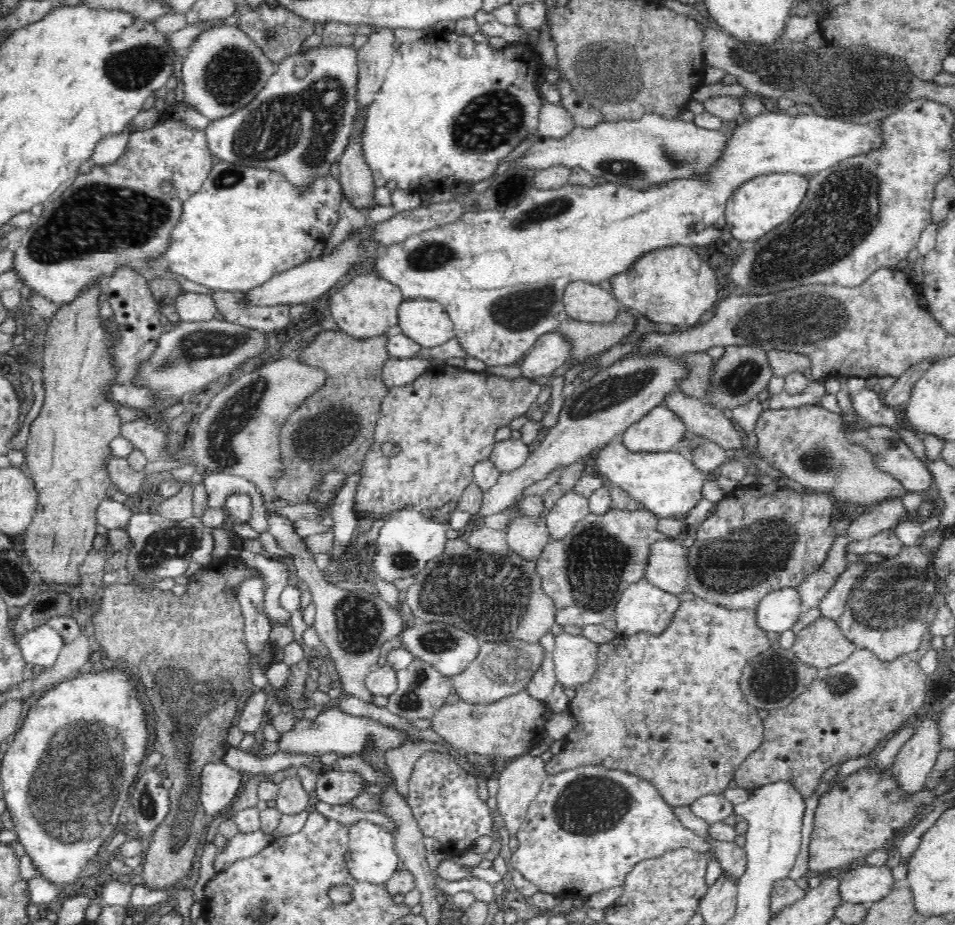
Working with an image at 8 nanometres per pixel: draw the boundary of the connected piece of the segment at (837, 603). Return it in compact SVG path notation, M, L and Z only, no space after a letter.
M856 560L847 564L844 572L840 573L837 582L826 597L819 603L821 615L837 621L844 612L845 604L856 582L860 580L869 569L866 560Z

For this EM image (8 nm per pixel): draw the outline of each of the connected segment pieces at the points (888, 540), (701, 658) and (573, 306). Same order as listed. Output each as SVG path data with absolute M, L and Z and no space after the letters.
M889 528L876 533L870 538L850 542L848 551L859 555L875 553L881 555L883 559L888 559L901 555L904 546L897 536L896 529Z
M696 597L694 600L680 602L676 607L676 612L672 614L668 626L660 634L636 632L632 636L618 635L613 640L599 645L595 673L589 681L576 686L575 698L569 702L568 711L573 727L566 733L562 750L546 762L545 771L552 776L584 765L600 765L606 769L621 770L651 782L671 807L690 807L700 795L724 792L741 762L758 749L763 741L763 720L758 715L759 709L744 701L740 689L737 689L737 680L743 666L752 656L772 647L766 634L767 632L757 624L757 609L750 607L749 609L728 610L722 606L706 603Z
M578 279L566 285L561 302L567 317L584 322L609 321L622 307L606 285Z

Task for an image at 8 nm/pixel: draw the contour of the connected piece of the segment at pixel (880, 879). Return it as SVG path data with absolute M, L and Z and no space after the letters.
M894 861L882 866L859 866L856 870L844 870L840 880L842 902L871 904L888 896L896 886L892 874Z

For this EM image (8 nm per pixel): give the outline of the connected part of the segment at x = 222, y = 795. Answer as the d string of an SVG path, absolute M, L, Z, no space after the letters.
M222 761L205 762L197 774L197 800L208 818L232 804L242 784L240 771Z

